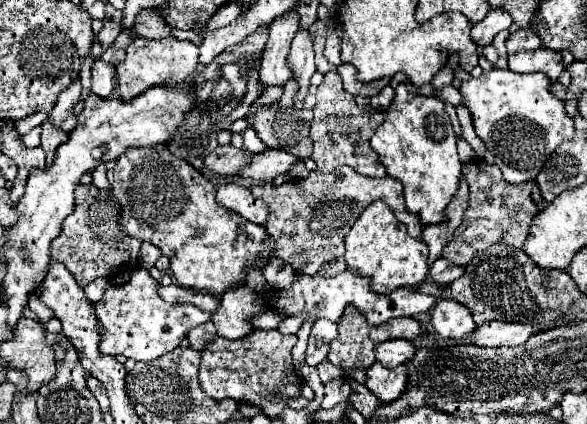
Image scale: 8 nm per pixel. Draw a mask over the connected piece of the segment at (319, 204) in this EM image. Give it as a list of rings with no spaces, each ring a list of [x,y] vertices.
[[[341,166],[329,174],[321,174],[319,170],[315,172],[309,172],[307,178],[303,180],[291,180],[291,182],[285,182],[277,188],[273,188],[271,184],[257,184],[251,188],[251,194],[261,198],[267,206],[269,206],[269,218],[267,218],[267,230],[269,234],[277,240],[277,250],[275,250],[275,256],[283,258],[285,262],[289,262],[293,266],[295,272],[299,274],[317,274],[317,270],[325,264],[325,262],[331,262],[339,256],[345,254],[345,246],[343,246],[343,238],[345,234],[351,230],[351,226],[355,224],[355,218],[373,202],[373,200],[383,200],[395,214],[397,220],[401,220],[409,234],[413,238],[421,238],[421,222],[417,220],[415,222],[415,214],[405,210],[405,200],[403,200],[403,184],[393,180],[393,178],[367,178],[367,176],[361,176],[357,174],[353,168],[349,166]]]

